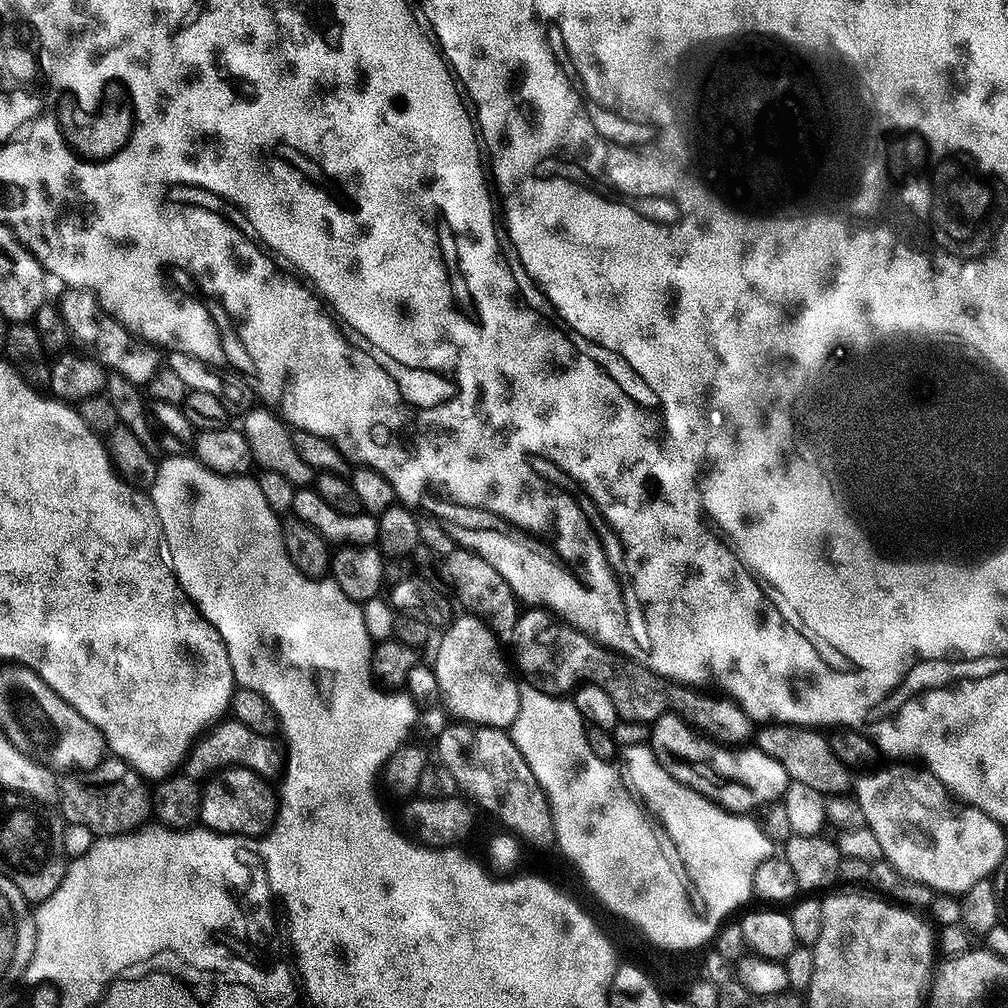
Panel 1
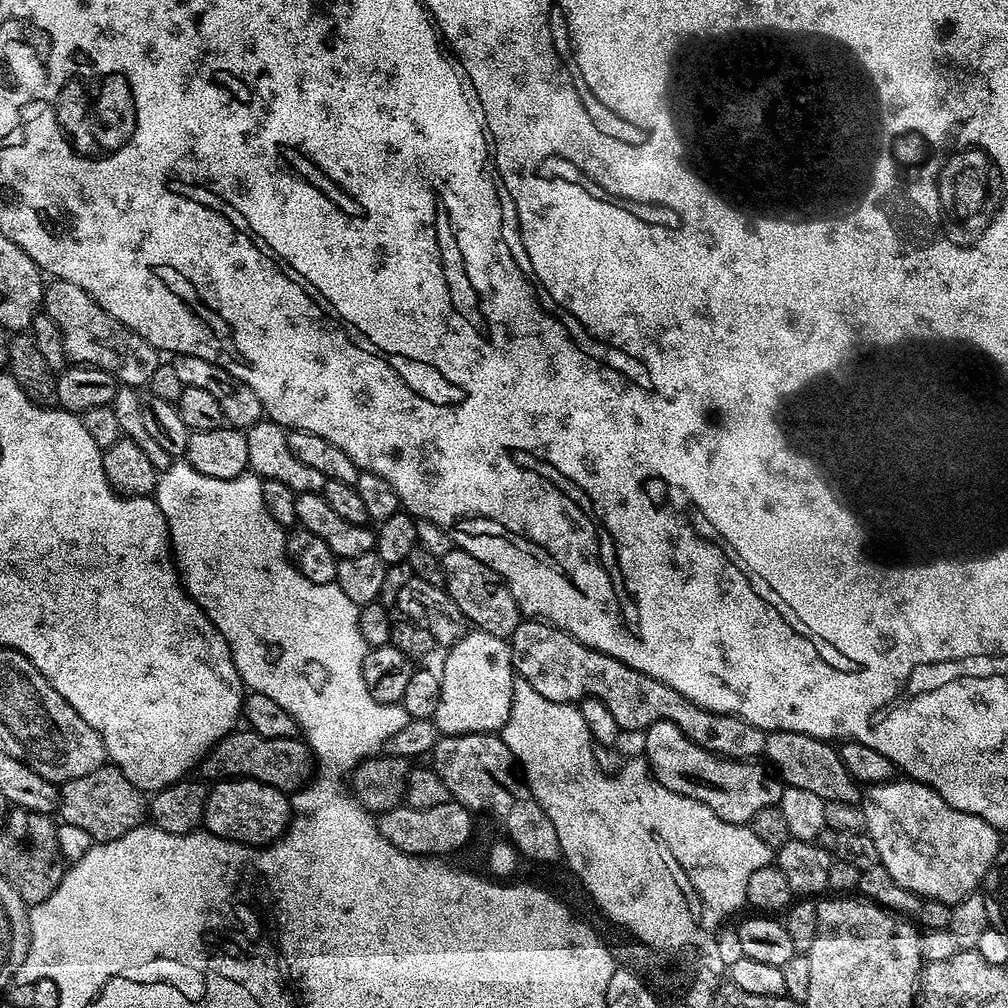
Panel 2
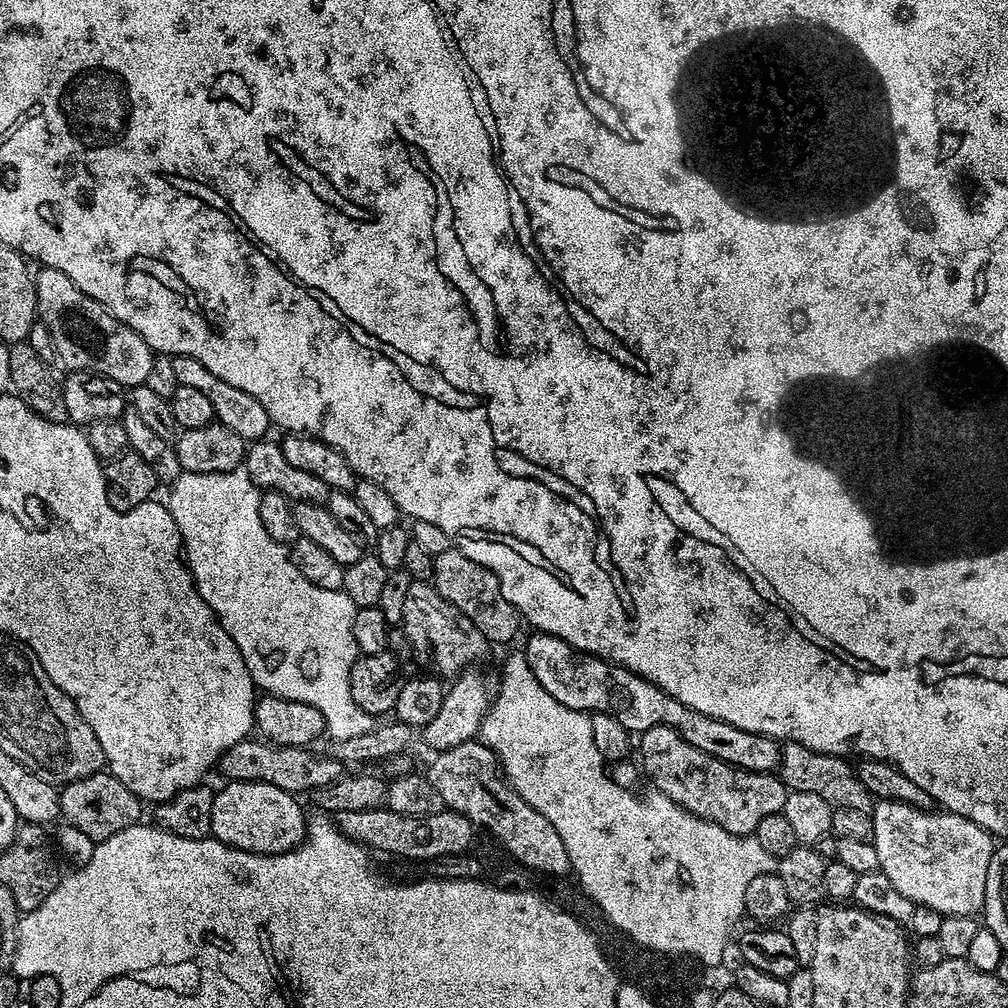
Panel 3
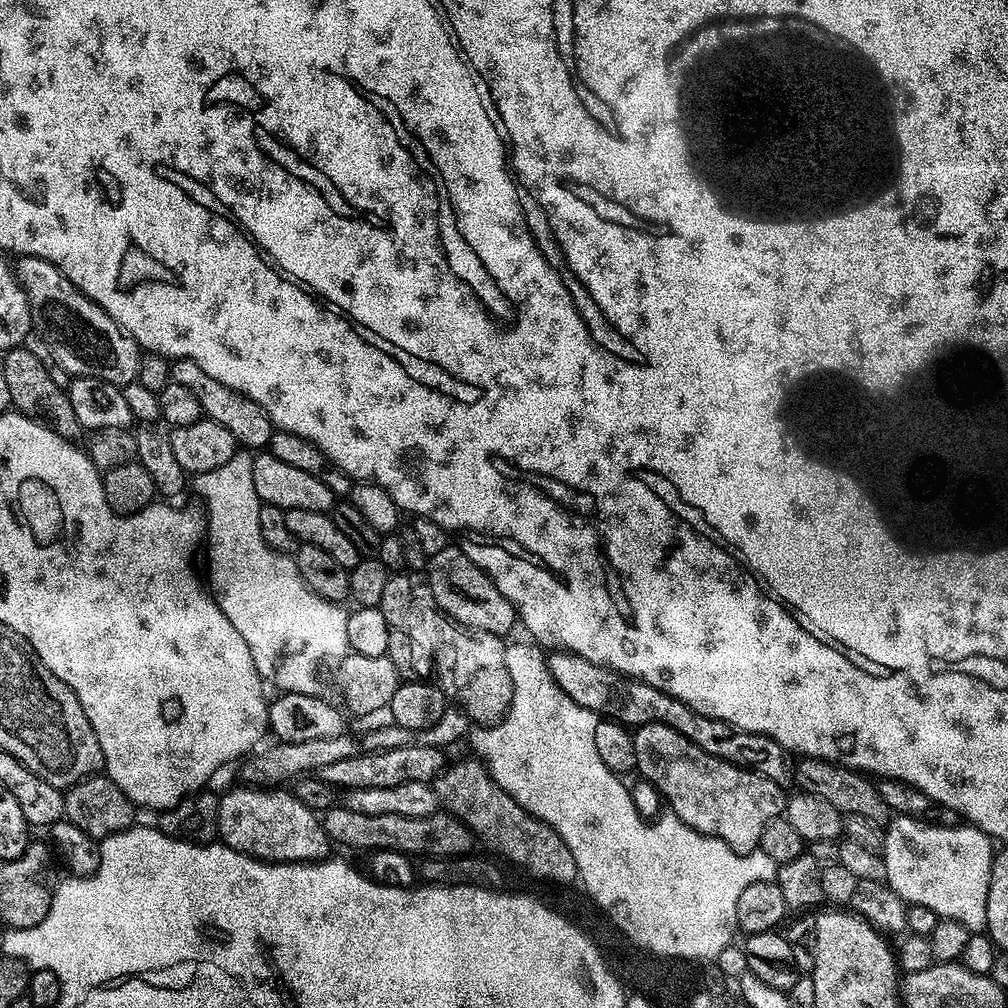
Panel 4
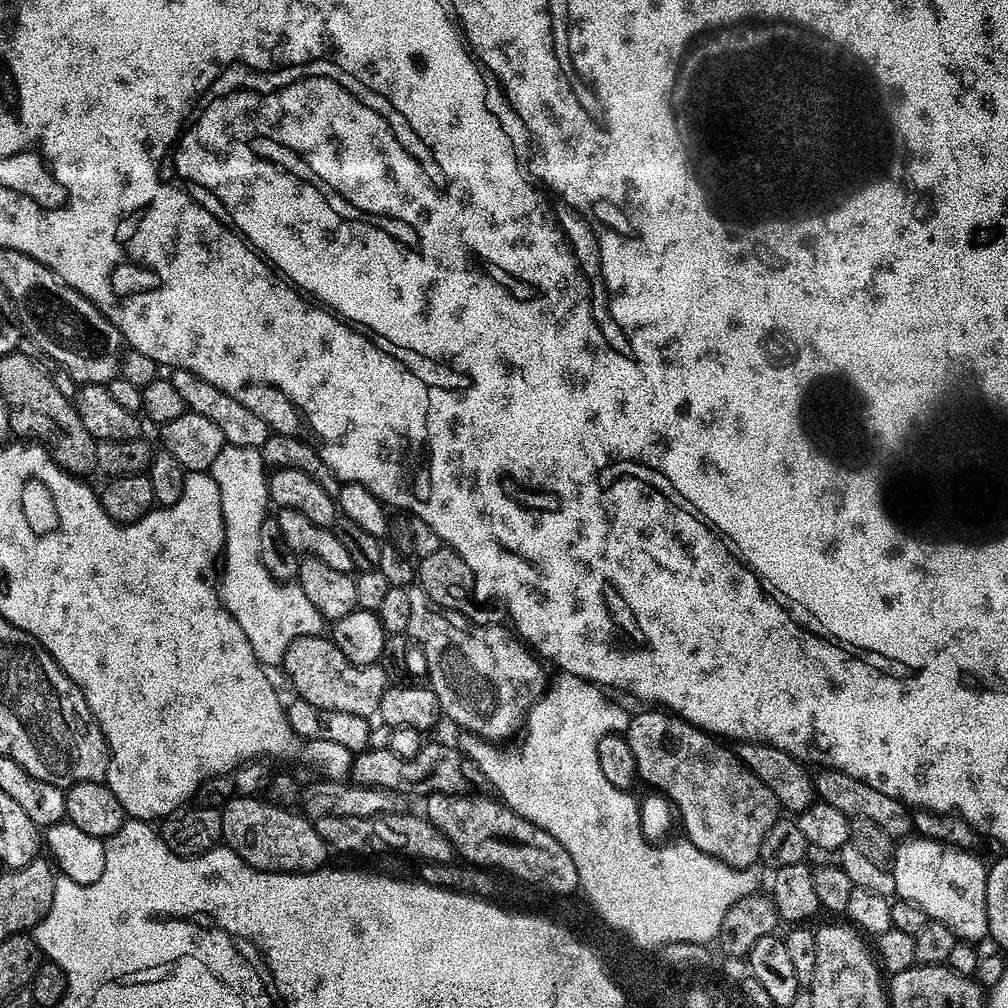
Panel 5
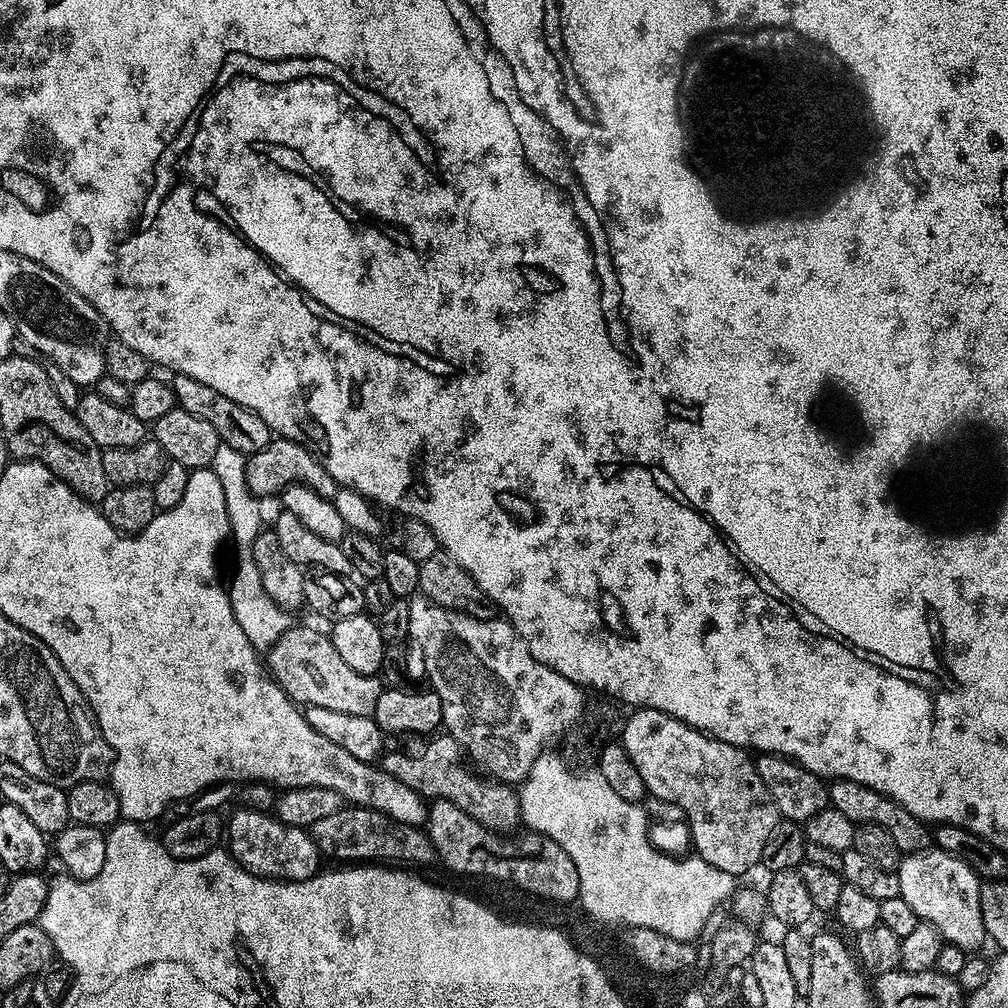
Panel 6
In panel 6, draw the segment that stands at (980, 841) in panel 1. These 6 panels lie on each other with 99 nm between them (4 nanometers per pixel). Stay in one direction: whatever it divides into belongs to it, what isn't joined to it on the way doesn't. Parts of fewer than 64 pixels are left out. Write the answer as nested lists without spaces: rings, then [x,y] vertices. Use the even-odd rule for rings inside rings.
[[[939,850],[910,852],[901,859],[896,877],[900,883],[900,897],[906,902],[910,902],[914,914],[918,914],[923,923],[936,927],[947,943],[965,950],[979,949],[976,947],[982,942],[985,943],[986,933],[982,922],[982,906],[980,905],[982,881],[969,864],[954,858],[949,852]]]

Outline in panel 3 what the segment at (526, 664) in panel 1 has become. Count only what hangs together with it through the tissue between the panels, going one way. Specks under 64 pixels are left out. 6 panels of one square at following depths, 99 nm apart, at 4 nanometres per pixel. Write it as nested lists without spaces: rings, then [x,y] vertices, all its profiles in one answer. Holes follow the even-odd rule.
[[[533,631],[531,635],[522,645],[526,662],[534,678],[538,678],[542,690],[546,690],[550,698],[558,698],[562,706],[570,706],[585,714],[605,712],[610,714],[610,718],[618,718],[618,722],[622,722],[622,726],[633,734],[645,732],[654,726],[672,728],[679,736],[686,738],[690,746],[698,746],[698,750],[736,768],[771,773],[779,769],[782,744],[773,736],[763,736],[760,732],[742,730],[730,722],[710,718],[710,714],[702,714],[686,706],[686,702],[678,702],[678,698],[666,694],[666,690],[652,680],[642,678],[621,664],[603,660],[601,656],[580,652],[562,638],[538,631]]]

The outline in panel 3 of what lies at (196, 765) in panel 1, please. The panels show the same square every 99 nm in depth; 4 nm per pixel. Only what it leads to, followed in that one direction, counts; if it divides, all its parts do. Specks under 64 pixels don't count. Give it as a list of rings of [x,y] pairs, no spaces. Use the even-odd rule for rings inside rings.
[[[249,738],[230,746],[230,750],[221,754],[218,772],[221,772],[225,776],[223,779],[228,782],[261,780],[293,794],[308,794],[312,789],[326,786],[341,776],[342,764],[327,754],[315,756],[307,747],[282,746],[263,738]]]

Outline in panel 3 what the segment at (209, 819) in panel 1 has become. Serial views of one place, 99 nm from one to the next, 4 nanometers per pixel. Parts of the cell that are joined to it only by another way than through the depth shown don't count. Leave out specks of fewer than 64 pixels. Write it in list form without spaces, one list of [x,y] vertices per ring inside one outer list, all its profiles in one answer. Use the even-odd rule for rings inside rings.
[[[233,780],[214,795],[214,814],[210,814],[212,836],[259,856],[277,856],[304,842],[306,815],[295,795],[261,780]]]

